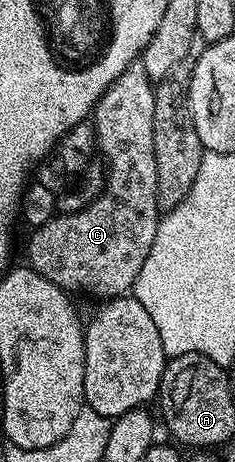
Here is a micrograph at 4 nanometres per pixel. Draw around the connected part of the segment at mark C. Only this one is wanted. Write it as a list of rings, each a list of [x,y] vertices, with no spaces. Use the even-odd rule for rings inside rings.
[[[136,60],[132,62],[124,72],[121,73],[120,76],[117,77],[113,83],[108,86],[108,88],[102,93],[102,97],[100,100],[94,104],[93,110],[92,110],[92,124],[94,127],[94,140],[96,142],[96,149],[99,154],[102,153],[104,156],[107,157],[108,160],[110,160],[110,169],[108,165],[108,172],[105,174],[104,177],[104,184],[102,186],[102,194],[99,195],[91,205],[86,205],[81,209],[80,211],[76,211],[75,213],[58,213],[56,216],[54,216],[53,219],[51,219],[48,223],[44,223],[43,225],[37,226],[33,230],[34,233],[30,237],[30,242],[26,245],[26,253],[30,258],[28,258],[28,264],[30,268],[37,271],[40,275],[44,275],[44,279],[48,279],[52,283],[56,283],[56,287],[60,287],[61,289],[66,290],[67,293],[71,295],[77,295],[77,293],[91,293],[94,297],[102,297],[98,299],[109,299],[112,297],[121,297],[123,295],[129,294],[131,290],[134,288],[134,284],[136,283],[136,279],[140,275],[140,267],[144,267],[144,259],[148,259],[148,251],[152,251],[152,239],[156,239],[156,231],[158,230],[158,223],[160,220],[160,210],[158,208],[158,180],[156,179],[156,151],[154,150],[154,91],[155,91],[156,85],[155,82],[150,80],[150,76],[148,75],[148,71],[144,71],[144,67],[142,66],[141,60]]]

